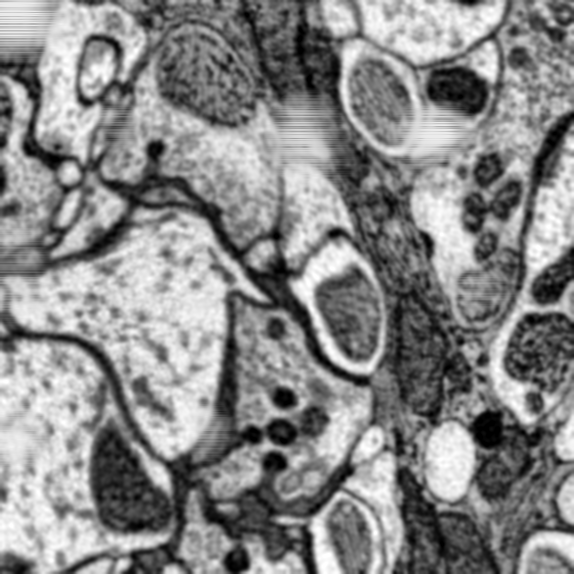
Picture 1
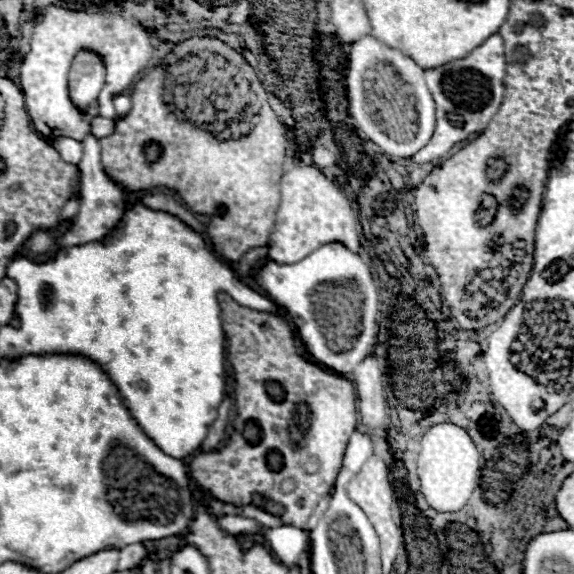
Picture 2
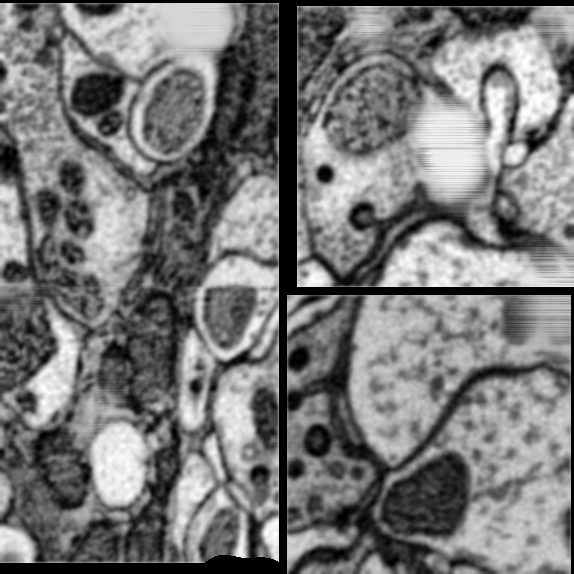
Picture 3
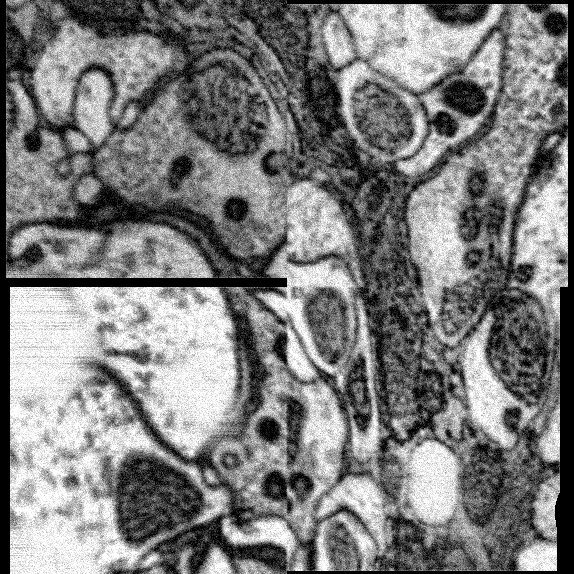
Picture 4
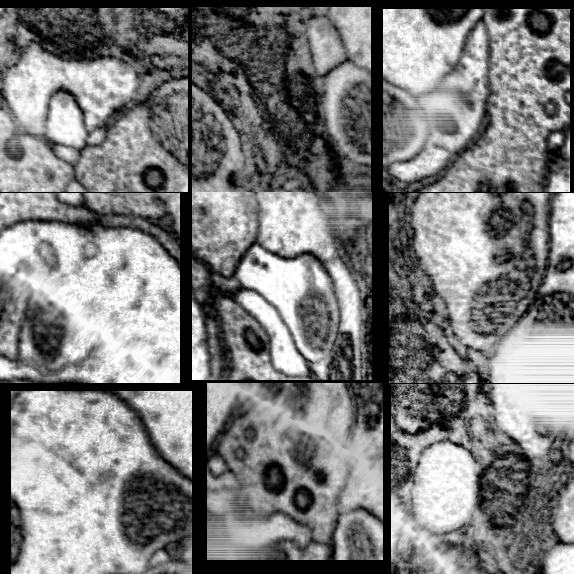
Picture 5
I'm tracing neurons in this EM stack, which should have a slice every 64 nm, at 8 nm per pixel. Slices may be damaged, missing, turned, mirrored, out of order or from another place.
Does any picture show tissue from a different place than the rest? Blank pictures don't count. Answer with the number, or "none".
none

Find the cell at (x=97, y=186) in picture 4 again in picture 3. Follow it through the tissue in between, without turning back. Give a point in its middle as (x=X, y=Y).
(x=506, y=210)

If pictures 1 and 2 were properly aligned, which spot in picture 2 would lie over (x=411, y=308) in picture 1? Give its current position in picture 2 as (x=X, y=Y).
(x=405, y=297)

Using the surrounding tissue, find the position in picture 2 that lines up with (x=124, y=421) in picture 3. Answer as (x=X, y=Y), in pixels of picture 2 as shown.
(x=441, y=432)

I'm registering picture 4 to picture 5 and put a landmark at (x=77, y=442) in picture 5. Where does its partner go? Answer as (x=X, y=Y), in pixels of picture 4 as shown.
(x=71, y=439)

